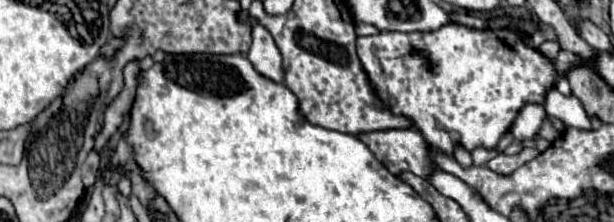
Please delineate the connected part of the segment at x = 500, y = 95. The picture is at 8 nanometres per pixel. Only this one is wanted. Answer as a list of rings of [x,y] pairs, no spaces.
[[[450,23],[450,25],[444,25],[442,29],[438,31],[432,31],[432,33],[398,33],[398,31],[380,31],[378,35],[370,35],[370,37],[358,37],[358,57],[362,61],[362,67],[366,69],[368,77],[370,77],[370,83],[376,91],[376,95],[384,101],[384,105],[394,113],[394,115],[406,115],[408,119],[412,119],[414,127],[420,129],[420,133],[424,135],[426,143],[432,147],[432,149],[438,149],[442,153],[448,153],[452,155],[454,153],[454,147],[456,145],[464,145],[468,151],[472,151],[474,147],[496,147],[500,137],[510,129],[512,121],[516,119],[518,111],[528,103],[544,103],[546,99],[546,93],[548,89],[552,89],[556,85],[556,71],[566,75],[566,69],[570,69],[570,65],[578,65],[578,57],[574,57],[574,53],[568,53],[568,51],[560,51],[560,55],[556,57],[556,61],[550,61],[548,57],[544,57],[542,53],[538,53],[536,49],[528,47],[524,43],[524,37],[522,35],[516,35],[508,29],[502,29],[502,31],[492,31],[492,29],[484,29],[484,31],[476,31],[476,29],[470,29],[470,27],[464,27],[464,25],[458,25],[458,23]]]

